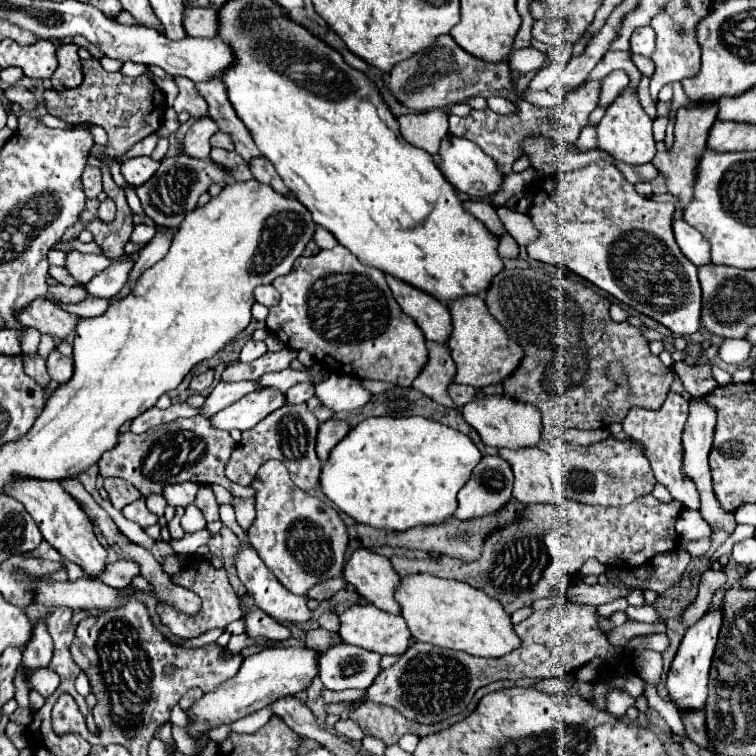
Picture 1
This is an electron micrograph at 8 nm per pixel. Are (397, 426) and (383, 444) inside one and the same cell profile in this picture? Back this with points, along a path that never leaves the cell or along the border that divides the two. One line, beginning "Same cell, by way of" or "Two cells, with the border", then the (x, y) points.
Same cell, by way of (393, 440)

